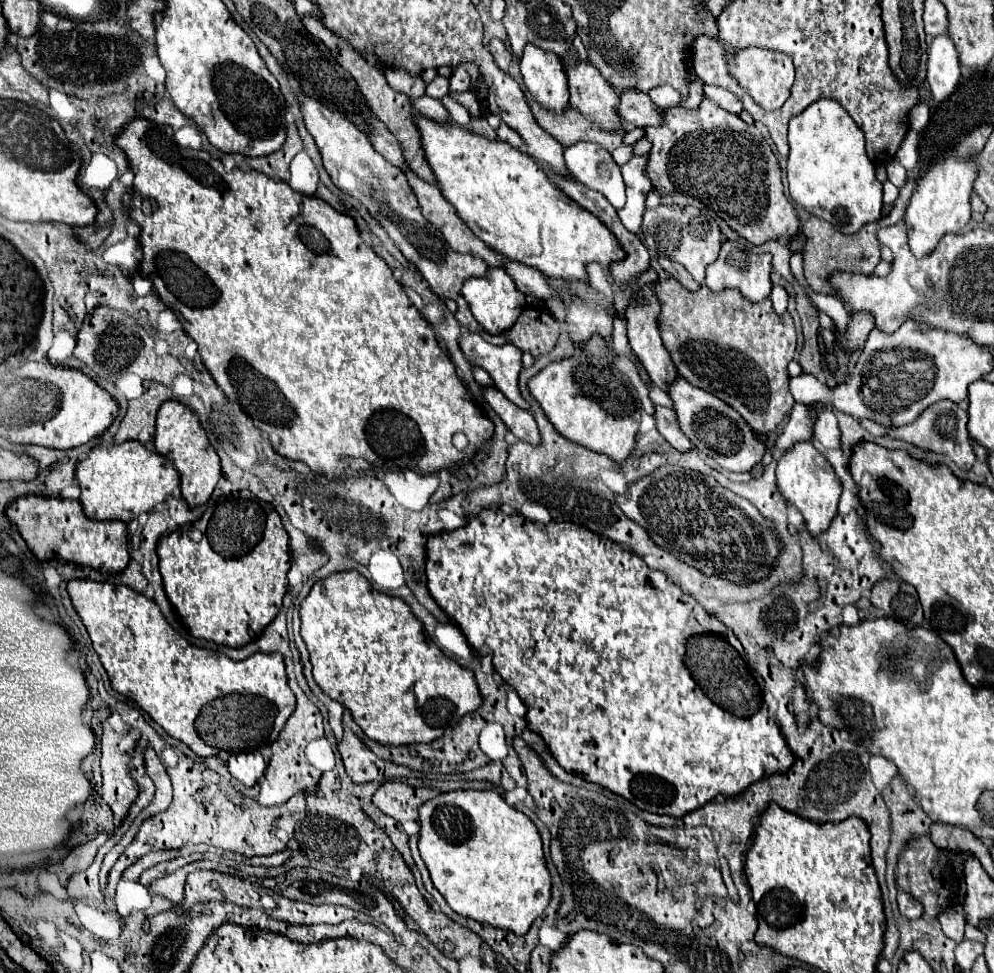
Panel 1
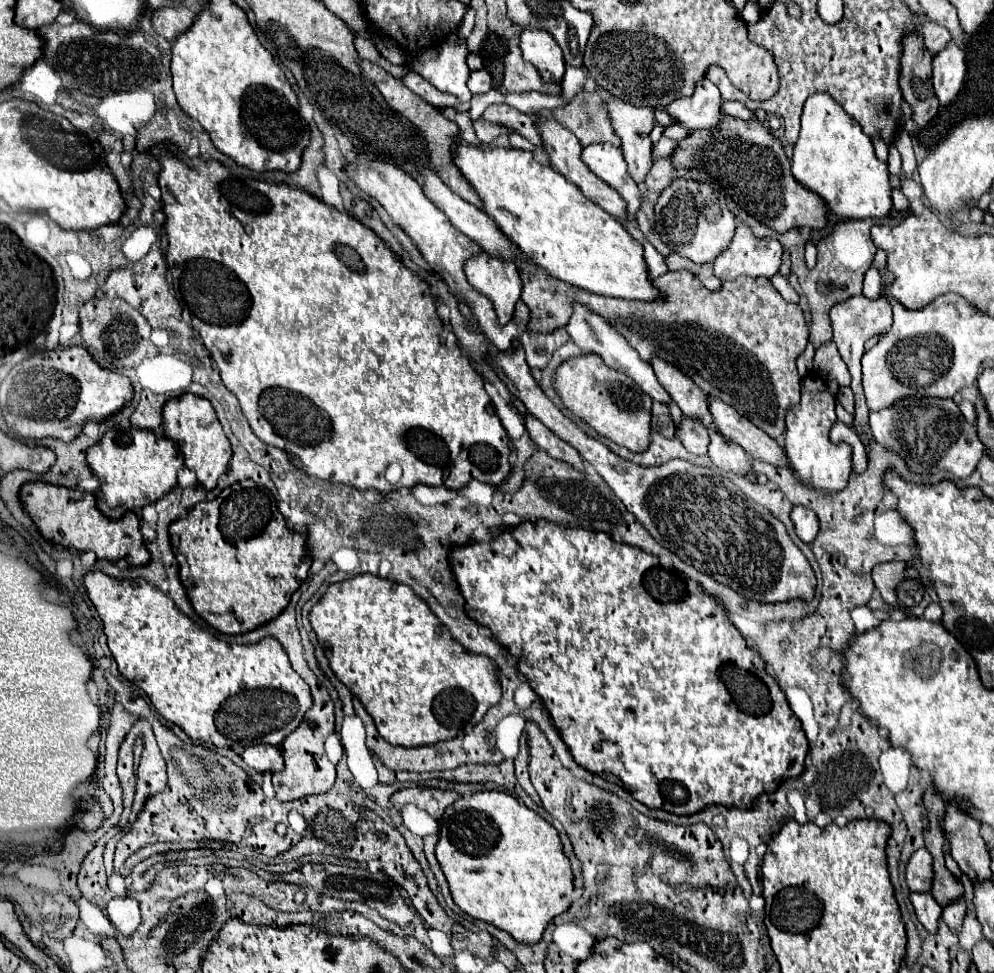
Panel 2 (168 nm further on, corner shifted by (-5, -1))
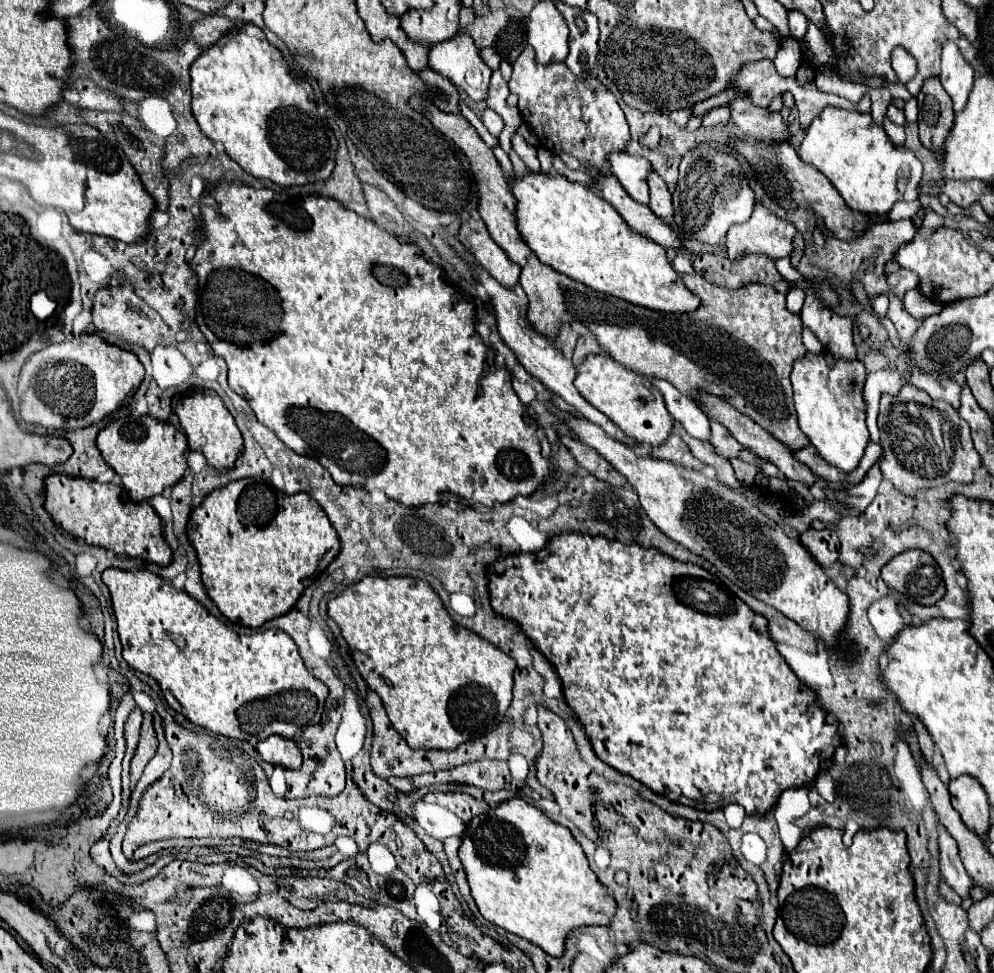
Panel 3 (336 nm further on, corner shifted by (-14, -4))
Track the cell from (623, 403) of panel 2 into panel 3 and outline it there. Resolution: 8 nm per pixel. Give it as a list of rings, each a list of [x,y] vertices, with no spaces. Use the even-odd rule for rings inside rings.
[[[588,355],[578,367],[574,385],[588,403],[592,403],[638,443],[660,445],[672,433],[674,419],[672,415],[668,415],[664,399],[660,399],[660,391],[656,391],[656,387],[650,387],[648,383],[644,385],[644,377],[640,373],[622,367],[608,355]]]

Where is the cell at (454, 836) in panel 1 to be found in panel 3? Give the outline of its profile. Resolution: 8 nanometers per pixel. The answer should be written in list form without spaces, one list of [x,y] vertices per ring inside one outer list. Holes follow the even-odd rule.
[[[520,797],[508,799],[496,809],[474,817],[468,823],[468,831],[464,833],[458,853],[482,917],[518,937],[528,939],[552,957],[564,955],[564,943],[570,931],[586,925],[610,925],[616,913],[616,901],[590,869],[588,859],[570,829],[554,823],[538,807]]]

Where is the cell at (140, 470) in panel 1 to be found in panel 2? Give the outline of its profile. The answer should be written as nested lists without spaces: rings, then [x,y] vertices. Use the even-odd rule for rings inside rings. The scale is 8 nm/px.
[[[113,428],[105,432],[99,444],[87,450],[87,462],[99,480],[99,488],[95,490],[99,512],[111,520],[119,520],[127,512],[139,512],[143,506],[155,504],[159,498],[167,496],[167,492],[171,492],[177,486],[177,472],[183,468],[183,454],[179,452],[179,446],[165,436],[157,438],[153,432],[139,428]]]

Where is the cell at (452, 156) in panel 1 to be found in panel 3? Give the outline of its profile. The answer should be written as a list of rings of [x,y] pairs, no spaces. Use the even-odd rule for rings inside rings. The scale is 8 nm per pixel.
[[[528,173],[522,179],[514,179],[510,185],[514,197],[518,199],[516,219],[520,233],[542,263],[550,265],[552,269],[560,271],[570,279],[584,283],[586,287],[592,287],[594,291],[624,299],[628,303],[652,311],[690,313],[700,307],[700,299],[692,291],[688,291],[688,287],[684,287],[680,273],[676,273],[670,261],[666,259],[666,249],[650,241],[648,237],[634,233],[626,225],[626,221],[616,213],[616,209],[608,201],[600,199],[592,189],[580,183],[572,183],[562,175],[542,175],[542,173]]]

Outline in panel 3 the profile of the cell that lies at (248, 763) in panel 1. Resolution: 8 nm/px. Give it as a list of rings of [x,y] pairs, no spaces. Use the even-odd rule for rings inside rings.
[[[270,735],[268,739],[256,745],[256,751],[262,755],[264,761],[272,765],[282,765],[286,769],[300,769],[302,755],[300,747],[294,739],[284,739],[282,735]]]

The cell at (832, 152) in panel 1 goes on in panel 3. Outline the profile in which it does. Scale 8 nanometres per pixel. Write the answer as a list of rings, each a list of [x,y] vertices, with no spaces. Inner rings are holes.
[[[838,107],[824,109],[806,129],[806,137],[800,145],[798,155],[804,163],[810,163],[818,171],[822,171],[830,179],[830,183],[838,189],[838,193],[844,197],[846,205],[860,213],[886,215],[896,201],[916,201],[920,195],[918,185],[922,179],[922,163],[910,149],[894,145],[884,133],[884,129],[874,123],[870,113],[844,111]]]

